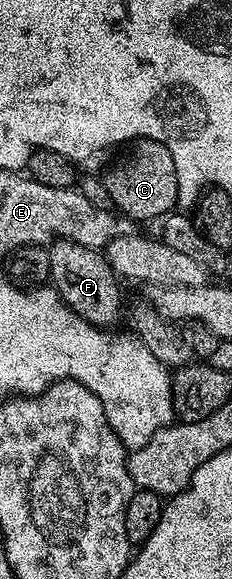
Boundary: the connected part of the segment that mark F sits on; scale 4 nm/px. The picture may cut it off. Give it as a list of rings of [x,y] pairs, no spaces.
[[[57,240],[47,247],[50,256],[51,285],[62,296],[75,314],[92,326],[112,328],[120,318],[121,279],[112,271],[107,257],[101,251],[91,250],[82,244]]]

